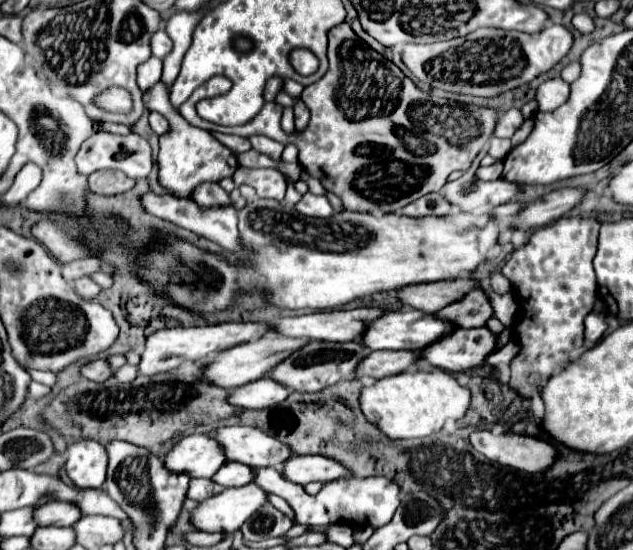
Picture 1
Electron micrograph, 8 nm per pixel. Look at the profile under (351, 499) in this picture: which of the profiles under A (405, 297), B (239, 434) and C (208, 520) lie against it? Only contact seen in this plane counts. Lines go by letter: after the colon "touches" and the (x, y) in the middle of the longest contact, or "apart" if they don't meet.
A: apart
B: touches (266, 466)
C: touches (260, 487)

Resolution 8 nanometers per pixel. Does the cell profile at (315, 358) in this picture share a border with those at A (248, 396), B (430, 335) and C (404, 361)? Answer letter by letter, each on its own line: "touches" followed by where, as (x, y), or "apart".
A: touches (279, 383)
B: touches (363, 346)
C: touches (359, 362)

